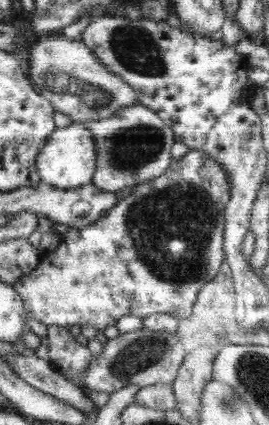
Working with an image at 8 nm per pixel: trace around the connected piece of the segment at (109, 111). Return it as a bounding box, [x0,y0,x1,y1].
[27,33,140,124]

